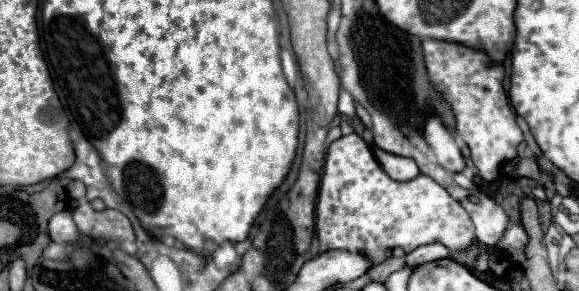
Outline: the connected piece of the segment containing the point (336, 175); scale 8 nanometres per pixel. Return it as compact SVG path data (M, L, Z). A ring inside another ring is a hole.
M355 132L341 136L329 146L315 212L321 252L363 252L373 266L381 264L385 252L395 246L411 252L417 246L441 242L449 250L465 250L475 240L469 214L443 186L425 174L409 182L391 180L377 164L371 148Z

